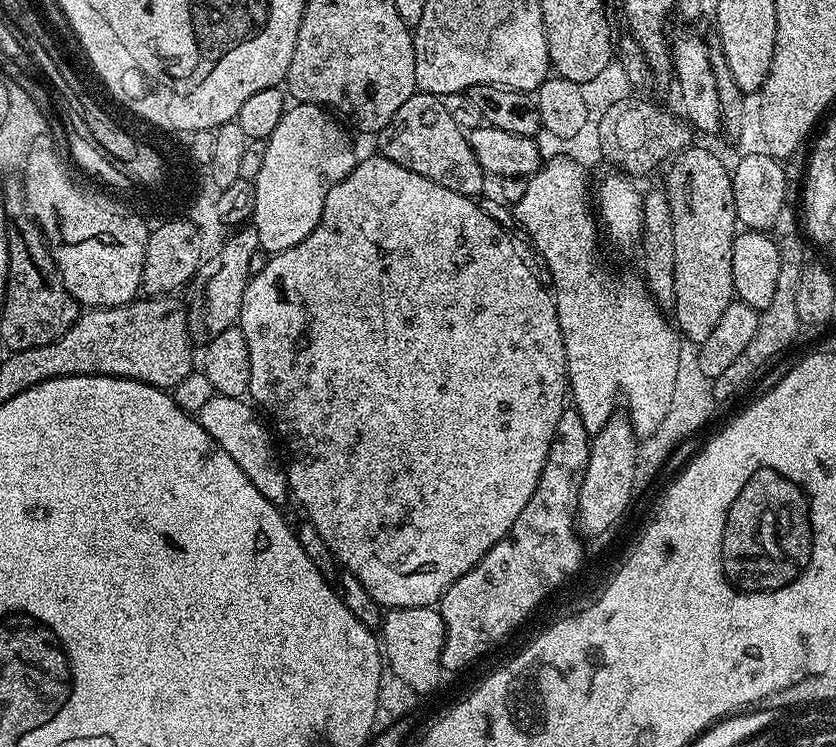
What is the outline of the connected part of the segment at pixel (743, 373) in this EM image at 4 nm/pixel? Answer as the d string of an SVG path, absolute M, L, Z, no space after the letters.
M805 239L786 240L784 242L784 254L779 254L779 270L777 289L774 290L774 298L770 306L766 306L760 312L760 321L758 322L758 331L754 338L746 345L746 350L734 358L734 363L727 370L722 370L714 378L712 392L717 401L732 400L752 379L755 381L777 359L775 357L779 352L784 352L796 340L796 335L802 331L802 325L798 318L798 291L799 283L802 280L802 270L808 262L806 257Z

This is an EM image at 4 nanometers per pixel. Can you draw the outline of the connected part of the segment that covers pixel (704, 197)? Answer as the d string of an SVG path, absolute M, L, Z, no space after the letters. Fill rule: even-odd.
M689 146L684 151L680 152L667 165L668 168L668 184L666 183L666 191L668 193L668 201L670 202L670 214L672 215L672 221L674 222L674 292L675 292L675 306L673 308L674 322L679 328L679 331L690 341L699 344L705 341L710 336L710 332L717 326L718 321L722 318L722 310L726 306L730 306L734 299L734 293L732 291L732 241L736 239L738 235L738 221L736 219L736 211L731 208L731 204L734 202L734 190L732 189L732 173L729 165L724 165L714 153L708 148L696 148L696 146ZM712 199L717 200L716 204L716 228L700 228L704 224L704 216L700 212L691 212L690 209L695 206L696 200L700 204L708 204Z

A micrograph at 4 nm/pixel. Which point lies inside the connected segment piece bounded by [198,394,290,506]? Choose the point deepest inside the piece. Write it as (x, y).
(234, 425)

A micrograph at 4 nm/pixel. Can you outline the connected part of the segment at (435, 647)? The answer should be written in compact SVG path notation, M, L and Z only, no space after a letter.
M435 607L387 609L380 627L382 652L392 675L400 678L419 696L430 693L440 682L440 658L445 645L445 622Z

